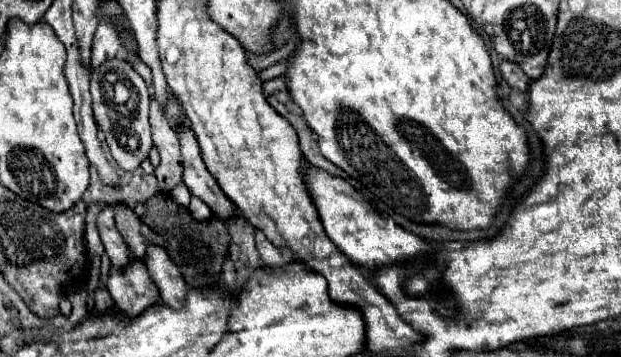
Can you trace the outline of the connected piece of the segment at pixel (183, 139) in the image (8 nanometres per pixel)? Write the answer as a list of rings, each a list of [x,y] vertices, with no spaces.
[[[185,124],[175,126],[179,146],[181,146],[181,158],[183,158],[183,184],[191,190],[193,196],[201,198],[209,208],[215,212],[215,216],[221,216],[221,210],[229,210],[233,206],[229,198],[223,194],[223,190],[217,186],[217,180],[205,170],[205,162],[199,154],[197,140],[193,138],[193,132]]]

